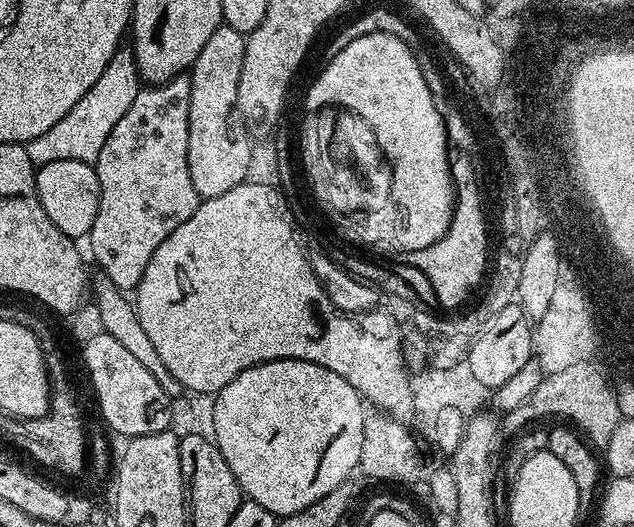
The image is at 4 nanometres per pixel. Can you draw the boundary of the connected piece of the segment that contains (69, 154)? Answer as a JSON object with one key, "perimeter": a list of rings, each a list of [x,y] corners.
{"perimeter":[[[119,49],[108,61],[104,73],[96,77],[96,85],[48,129],[48,133],[40,133],[31,143],[25,144],[26,152],[35,168],[48,165],[52,161],[84,161],[97,164],[100,149],[104,149],[104,141],[112,137],[112,129],[120,122],[120,117],[128,113],[132,101],[136,101],[136,93],[140,90],[138,66],[134,60],[134,52],[130,49]]]}

